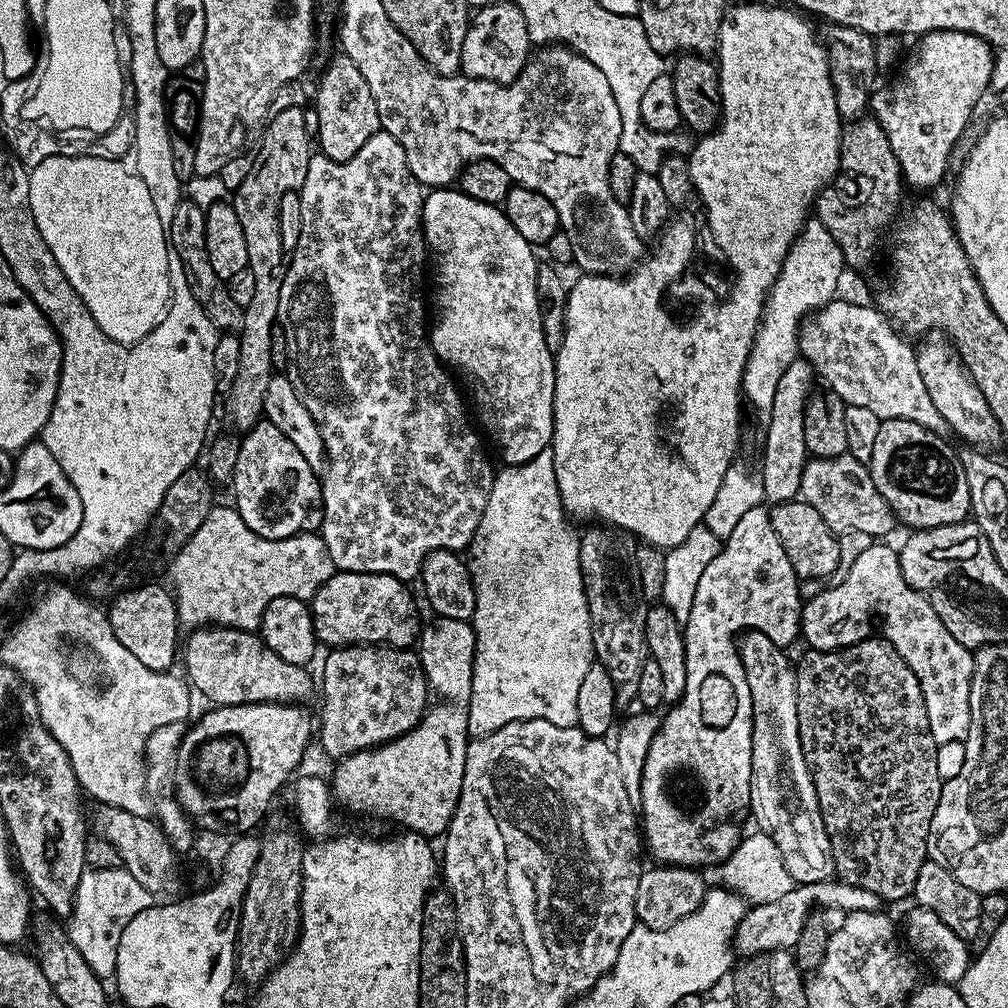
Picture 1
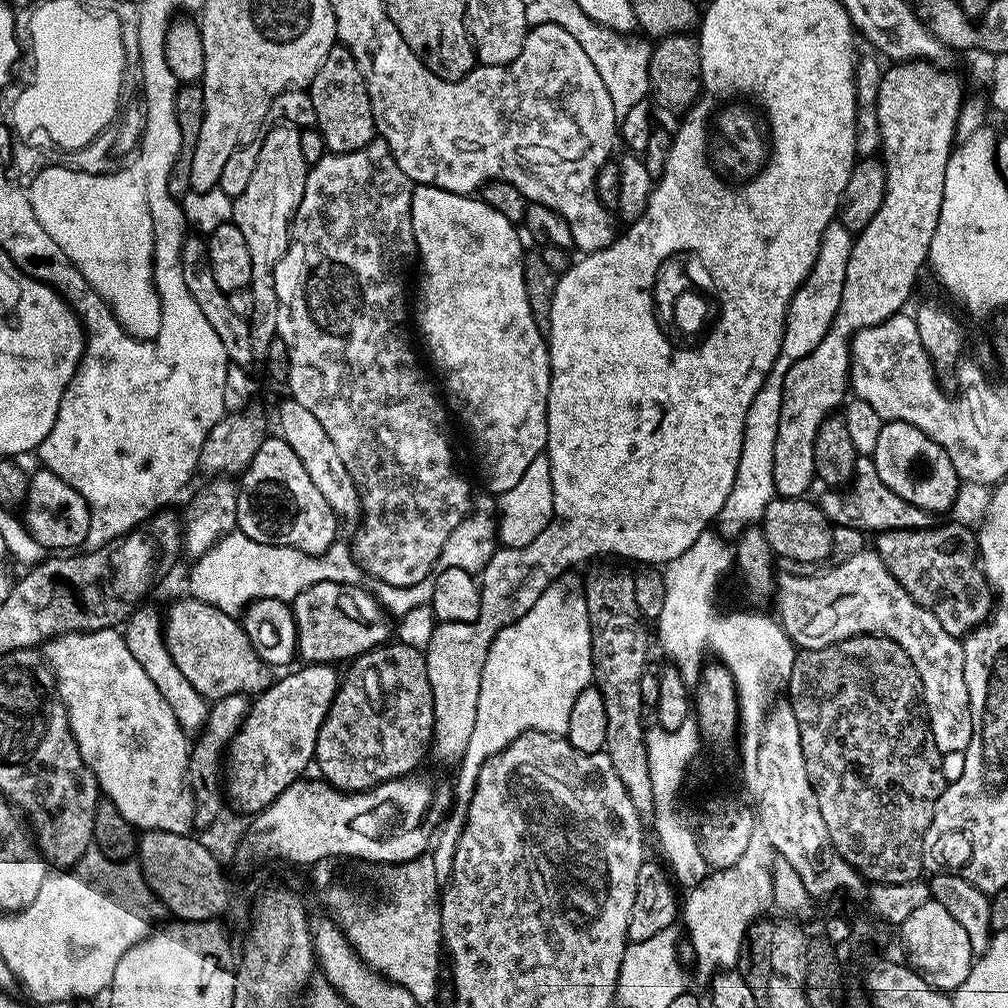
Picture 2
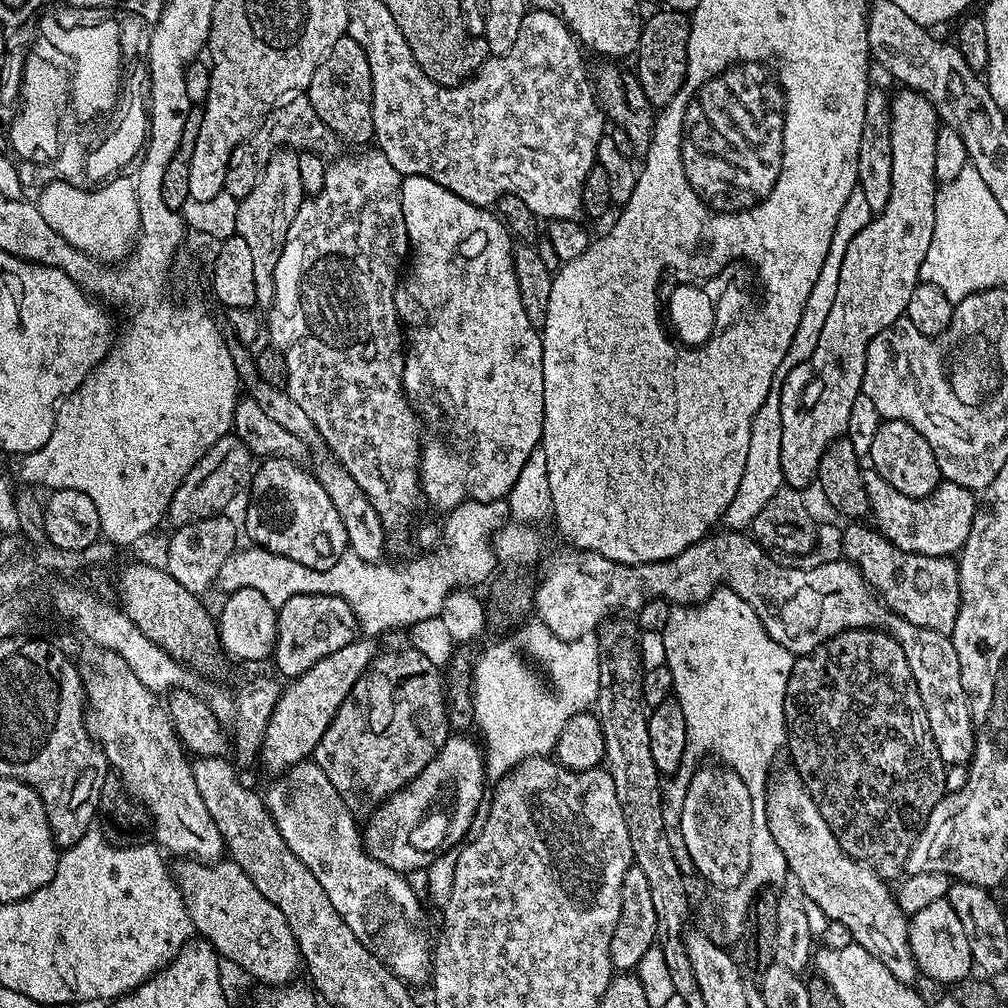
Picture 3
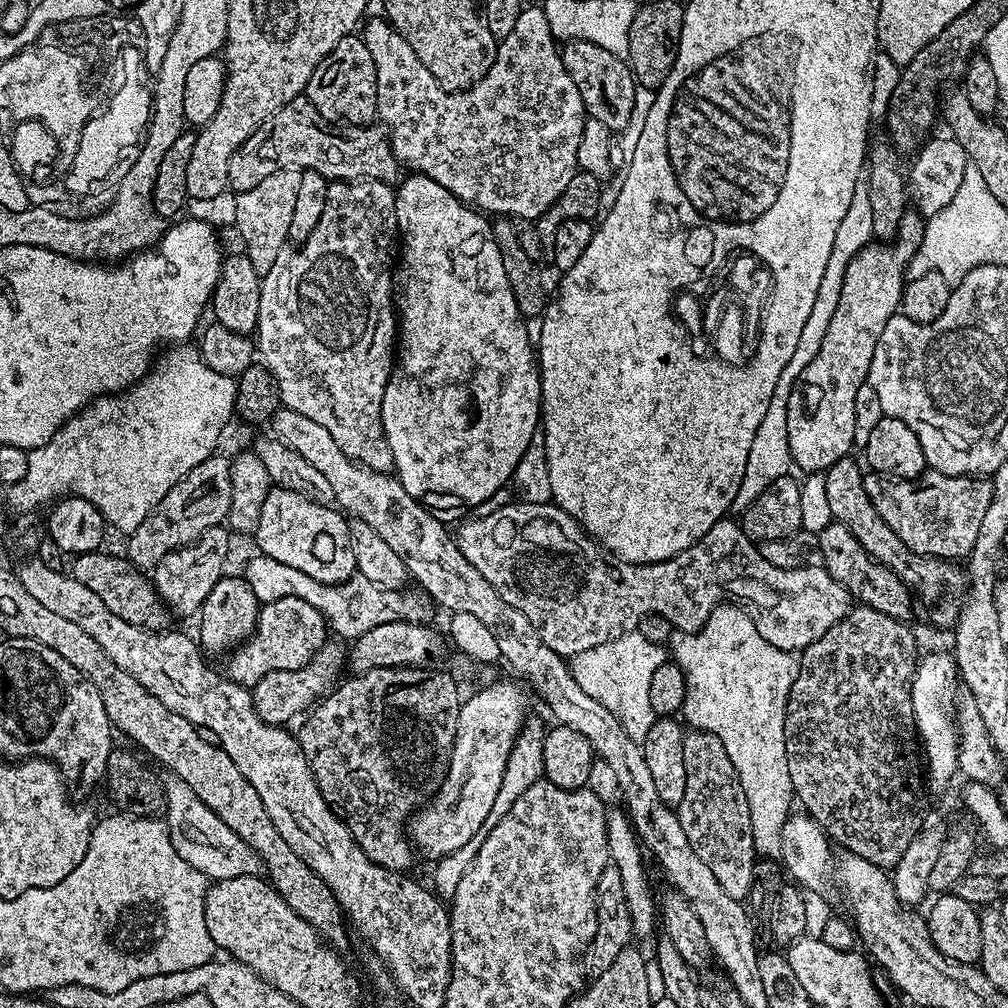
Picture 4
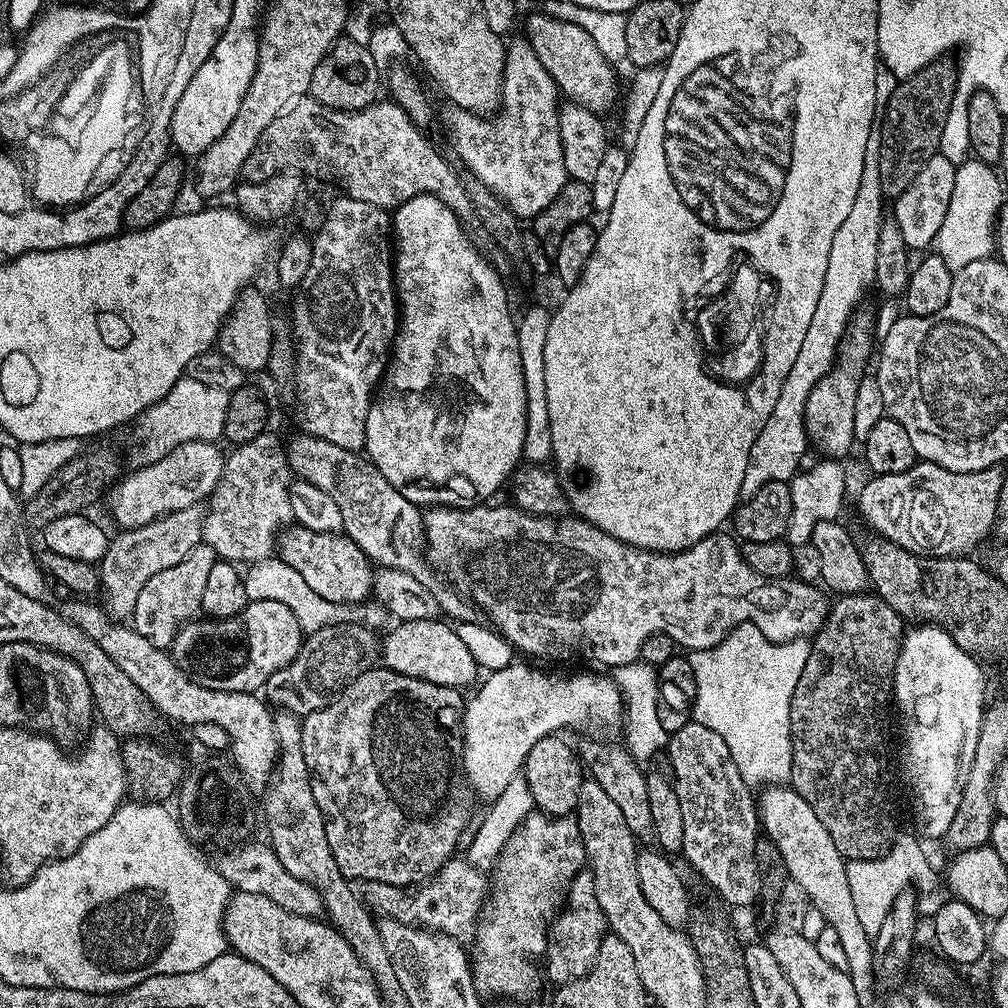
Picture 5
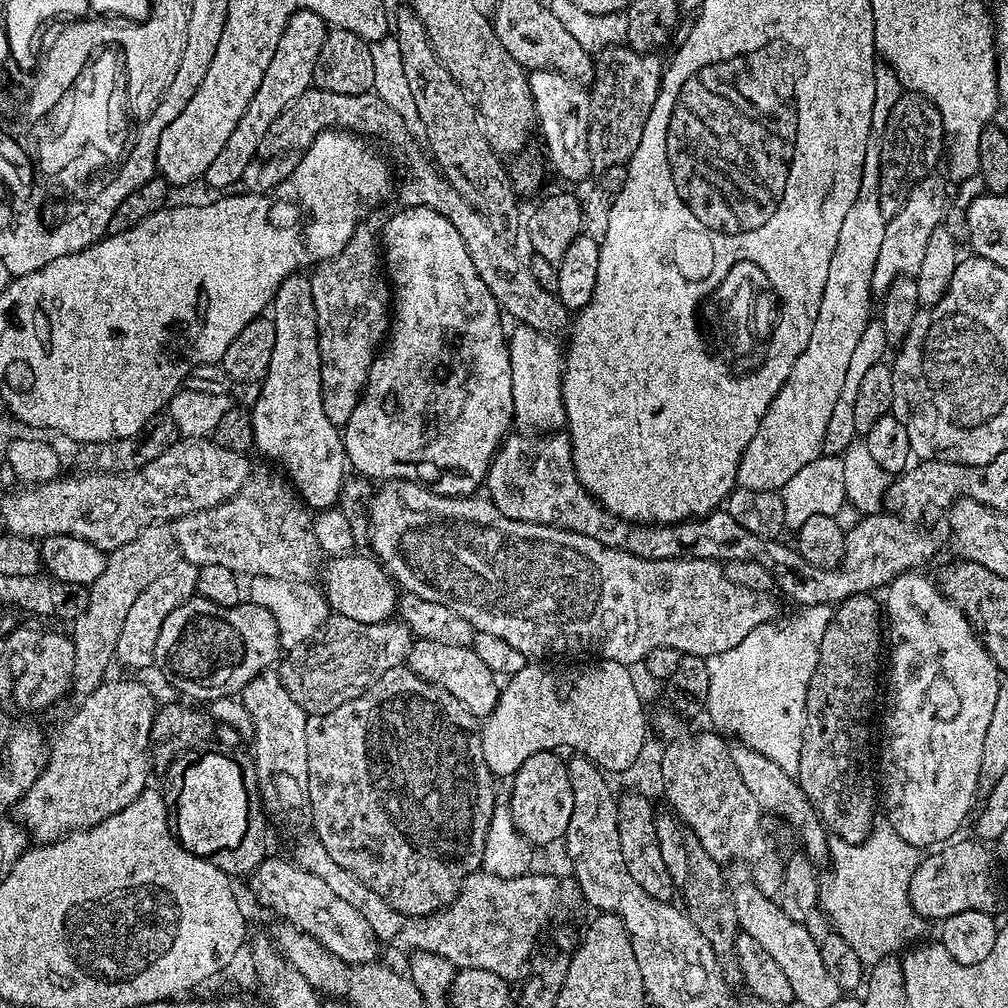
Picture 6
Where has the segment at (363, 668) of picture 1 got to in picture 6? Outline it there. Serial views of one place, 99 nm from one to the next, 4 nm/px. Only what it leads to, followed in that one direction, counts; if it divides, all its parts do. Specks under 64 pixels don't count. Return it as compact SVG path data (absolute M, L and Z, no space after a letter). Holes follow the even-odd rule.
M407 666L391 668L374 682L361 696L338 706L338 710L309 715L306 722L306 758L310 762L310 825L316 839L326 846L326 854L342 866L342 870L350 870L354 878L358 878L370 890L385 899L389 906L403 915L430 915L454 902L463 880L468 875L481 871L483 848L486 846L487 828L490 826L491 815L498 803L496 797L497 777L486 766L486 758L482 754L481 725L477 717L471 716L444 688L437 684L418 678Z

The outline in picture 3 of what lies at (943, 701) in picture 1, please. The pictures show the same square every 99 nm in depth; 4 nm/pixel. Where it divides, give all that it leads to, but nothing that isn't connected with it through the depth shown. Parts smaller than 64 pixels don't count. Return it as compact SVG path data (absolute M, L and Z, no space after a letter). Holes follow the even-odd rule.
M716 530L704 537L696 544L692 544L682 554L678 554L675 560L659 560L653 564L623 564L622 562L614 562L610 558L602 558L602 554L594 554L593 552L585 552L583 550L568 550L572 552L564 552L548 569L544 572L544 577L540 580L540 585L537 586L536 592L534 588L534 612L537 612L539 623L546 625L551 632L554 633L559 640L581 640L583 636L595 633L599 625L603 624L605 620L615 617L617 614L635 614L639 612L640 607L648 600L659 600L663 598L665 601L671 602L676 606L695 606L703 604L717 588L727 585L733 592L737 592L743 600L750 605L758 614L758 618L762 622L764 629L770 634L770 638L774 638L774 642L778 642L782 646L786 646L786 650L790 650L793 654L803 654L806 652L813 652L819 644L824 644L832 636L837 636L839 632L849 632L852 628L874 628L883 630L889 636L893 636L897 642L902 646L902 650L906 654L906 658L910 662L910 670L916 679L918 686L918 694L922 694L922 706L926 710L926 718L930 722L930 734L934 738L934 742L938 746L938 754L944 759L945 765L951 766L953 764L968 764L972 759L972 751L976 748L976 732L972 728L972 706L968 692L962 686L962 674L958 666L958 654L954 654L954 646L951 639L945 633L935 632L934 630L926 630L922 626L914 626L910 622L906 622L901 616L895 616L884 607L879 596L873 592L871 586L864 580L864 576L853 564L848 563L847 560L841 559L834 562L826 562L820 566L807 568L805 566L798 566L798 568L787 568L784 564L779 564L775 555L769 554L765 549L761 548L751 535L745 534L743 531L727 531Z

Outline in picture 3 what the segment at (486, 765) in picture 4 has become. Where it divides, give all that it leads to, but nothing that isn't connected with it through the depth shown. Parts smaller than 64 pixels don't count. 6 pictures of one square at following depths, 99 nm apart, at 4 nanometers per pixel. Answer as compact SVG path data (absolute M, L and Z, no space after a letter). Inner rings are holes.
M468 734L449 735L448 741L442 746L440 753L428 763L426 770L422 770L422 774L415 776L402 790L388 797L367 817L368 829L365 827L362 832L364 847L375 860L390 866L395 872L413 874L419 868L419 872L427 869L449 845L459 845L469 835L468 827L471 826L472 819L480 808L480 799L484 796L484 780L486 781L484 754L478 744L476 749L475 742Z

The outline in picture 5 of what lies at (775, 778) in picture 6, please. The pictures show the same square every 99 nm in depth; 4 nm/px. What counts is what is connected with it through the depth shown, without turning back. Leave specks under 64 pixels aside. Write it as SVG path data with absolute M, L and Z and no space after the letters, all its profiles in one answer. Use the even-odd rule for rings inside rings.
M769 785L761 792L758 796L760 824L765 835L777 844L789 879L805 890L813 907L820 909L829 926L836 930L842 948L858 946L856 950L864 952L864 963L868 958L875 958L873 943L862 928L853 904L847 861L814 808L789 785Z

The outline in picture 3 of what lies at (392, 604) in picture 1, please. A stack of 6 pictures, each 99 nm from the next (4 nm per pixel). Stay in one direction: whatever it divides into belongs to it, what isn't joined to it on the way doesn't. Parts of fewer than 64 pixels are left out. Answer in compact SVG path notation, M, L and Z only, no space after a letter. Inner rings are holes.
M318 593L298 594L290 598L285 604L279 605L276 613L275 671L281 677L301 676L314 666L314 662L318 662L318 658L326 658L326 654L342 650L350 639L348 628L355 629L357 624L350 606L340 597Z

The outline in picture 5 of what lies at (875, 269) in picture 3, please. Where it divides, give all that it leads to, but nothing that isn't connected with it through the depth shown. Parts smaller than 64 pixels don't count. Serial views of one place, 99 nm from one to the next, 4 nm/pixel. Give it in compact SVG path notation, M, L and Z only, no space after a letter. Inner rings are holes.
M857 311L849 319L848 327L844 329L844 337L840 340L839 353L831 371L813 386L812 392L805 400L804 425L807 427L807 439L828 458L844 458L851 450L852 444L857 443L854 434L855 398L858 386L865 375L864 367L868 359L873 359L874 344L874 316L870 311ZM846 455L846 456L844 456Z

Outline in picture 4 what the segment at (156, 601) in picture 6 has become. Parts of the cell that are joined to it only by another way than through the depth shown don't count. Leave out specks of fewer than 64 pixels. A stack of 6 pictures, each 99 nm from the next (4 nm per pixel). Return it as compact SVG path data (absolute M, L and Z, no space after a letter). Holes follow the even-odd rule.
M227 527L211 528L193 544L174 550L166 554L166 558L157 562L154 569L156 592L173 613L176 611L180 616L192 617L199 613L200 607L206 602L206 594L210 594L210 590L214 590L220 577L225 575L224 563L228 560L228 536L230 537L230 532Z

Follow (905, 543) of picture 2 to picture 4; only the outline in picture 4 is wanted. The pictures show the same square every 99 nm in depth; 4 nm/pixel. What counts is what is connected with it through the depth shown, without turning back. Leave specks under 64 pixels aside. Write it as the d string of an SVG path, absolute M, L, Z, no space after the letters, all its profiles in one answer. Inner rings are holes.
M829 522L818 534L820 550L824 554L822 566L844 589L853 601L859 602L865 608L873 608L882 614L890 614L890 618L907 621L908 615L914 609L914 597L906 585L897 578L889 568L884 568L878 561L866 554L864 547L846 530L846 526Z

